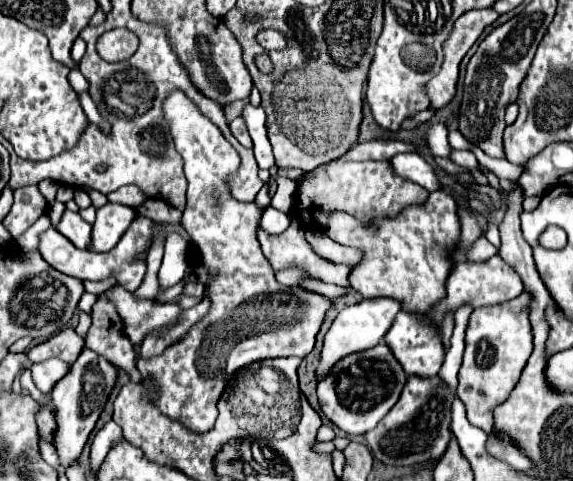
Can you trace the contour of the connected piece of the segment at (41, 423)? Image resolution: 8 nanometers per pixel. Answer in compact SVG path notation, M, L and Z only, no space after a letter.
M42 406L40 414L36 416L38 420L38 428L40 428L40 438L46 440L48 444L54 446L54 434L56 434L56 420L54 416L50 414L50 410L46 406Z

